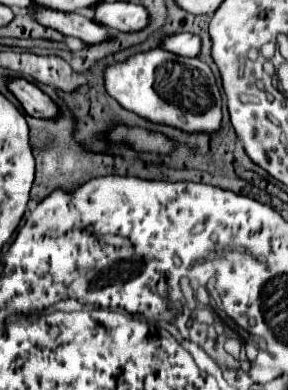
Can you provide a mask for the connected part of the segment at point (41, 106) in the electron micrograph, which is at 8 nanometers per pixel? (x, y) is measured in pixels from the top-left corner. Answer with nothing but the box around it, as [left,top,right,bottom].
[8,78,60,120]

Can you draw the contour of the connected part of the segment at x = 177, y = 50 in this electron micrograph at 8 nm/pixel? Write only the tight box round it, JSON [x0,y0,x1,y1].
[162,34,200,58]

